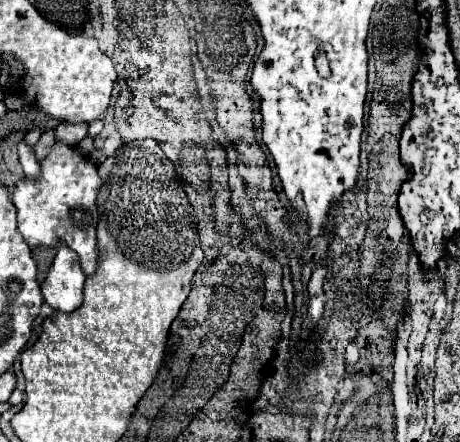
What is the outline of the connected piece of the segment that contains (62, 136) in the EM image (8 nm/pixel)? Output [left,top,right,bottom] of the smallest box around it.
[56,122,88,146]

